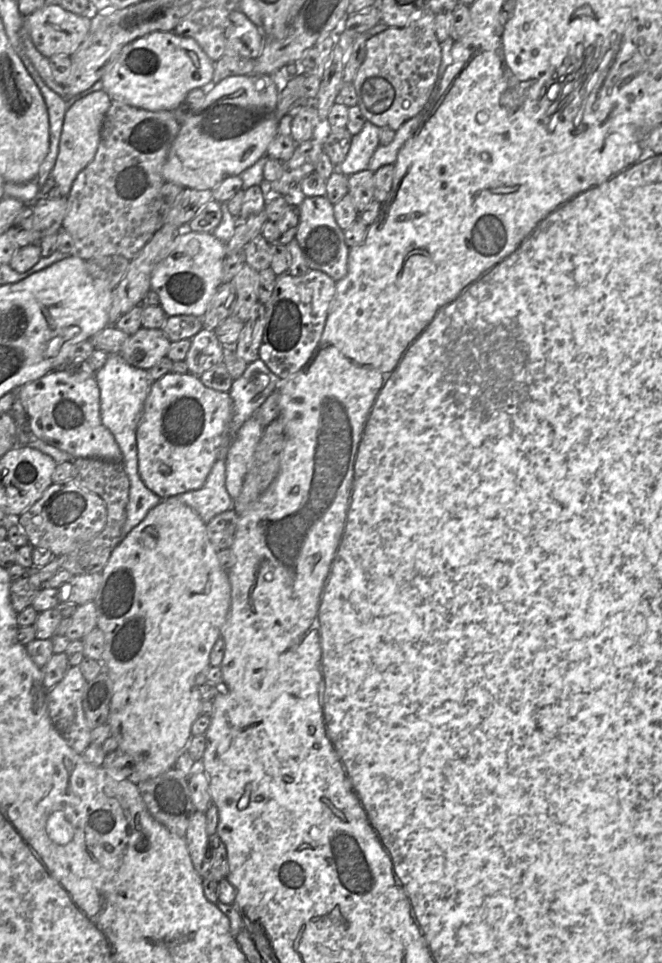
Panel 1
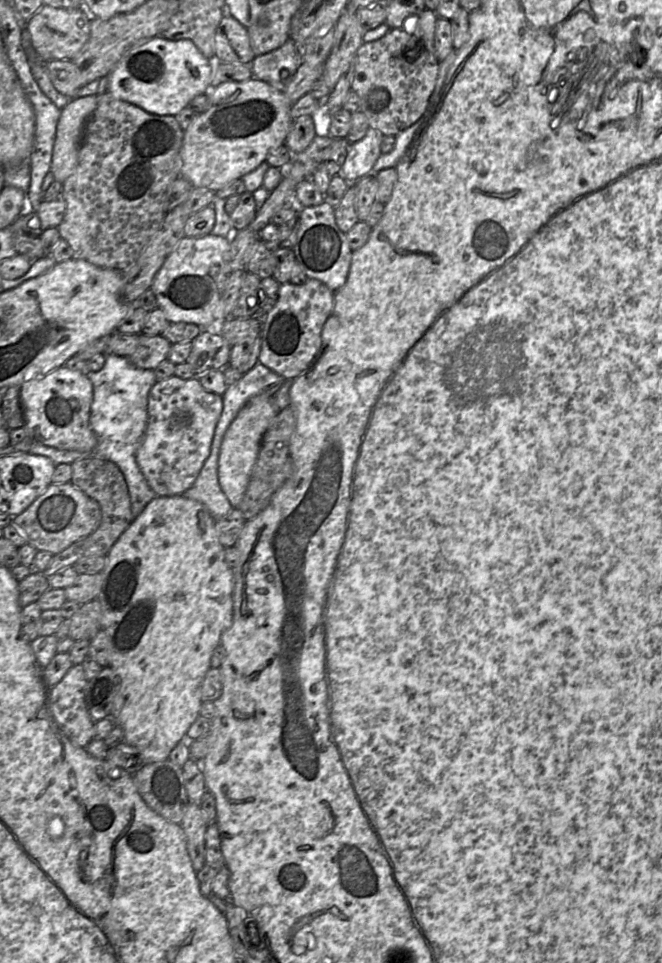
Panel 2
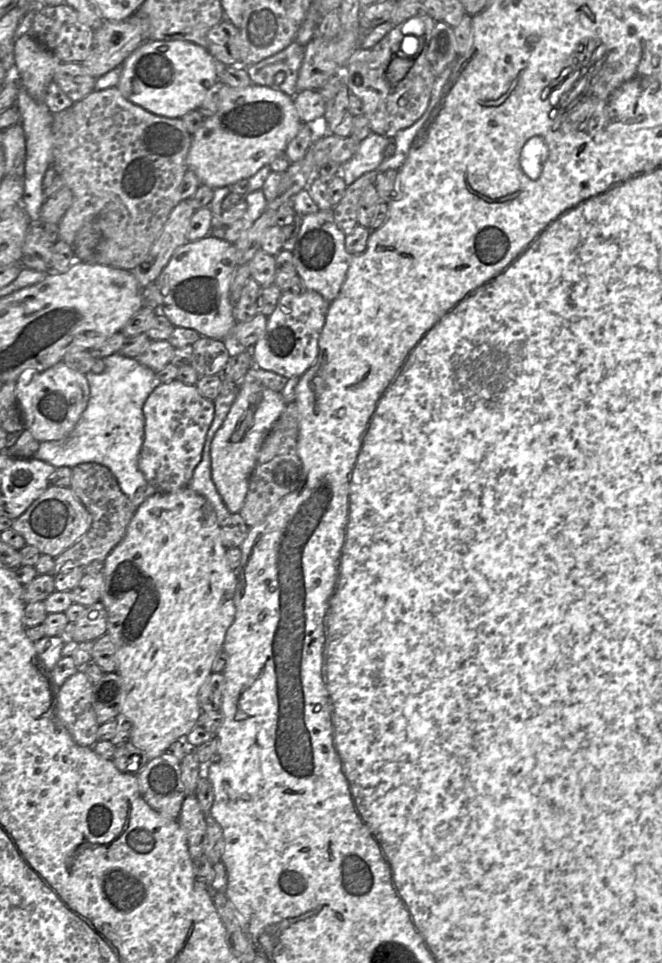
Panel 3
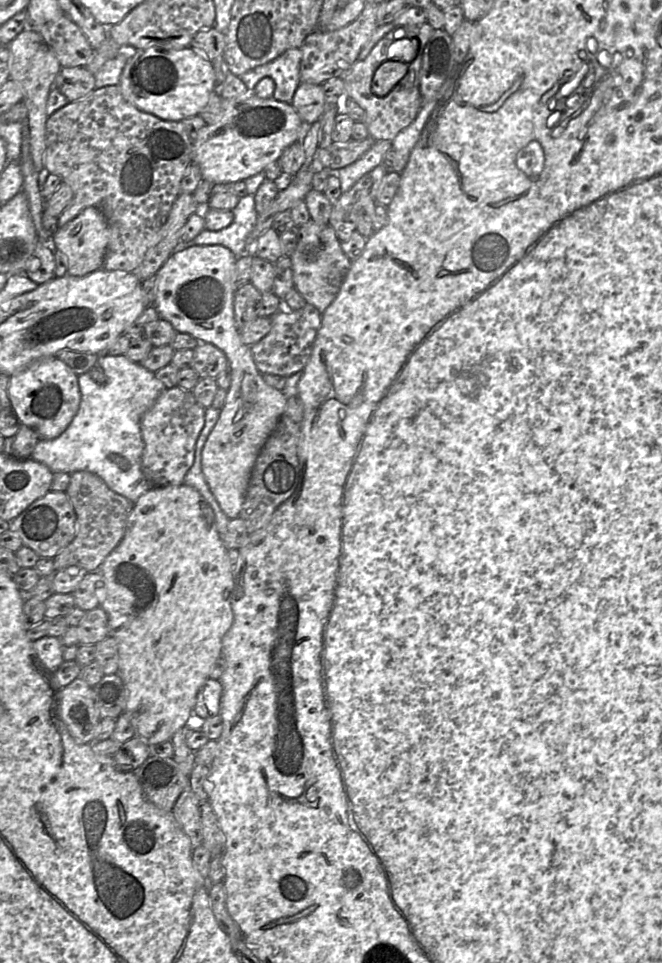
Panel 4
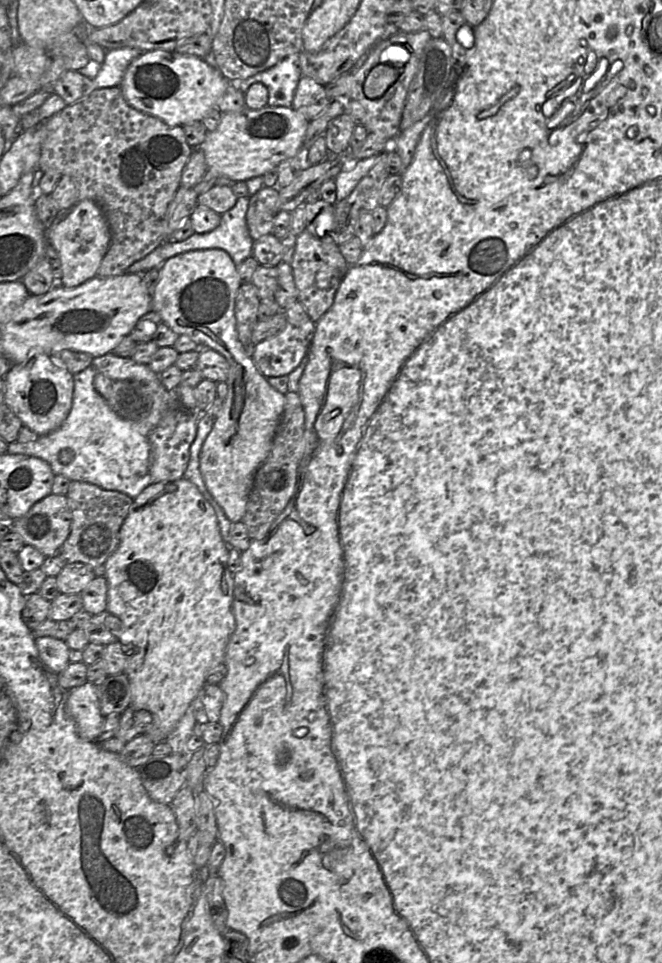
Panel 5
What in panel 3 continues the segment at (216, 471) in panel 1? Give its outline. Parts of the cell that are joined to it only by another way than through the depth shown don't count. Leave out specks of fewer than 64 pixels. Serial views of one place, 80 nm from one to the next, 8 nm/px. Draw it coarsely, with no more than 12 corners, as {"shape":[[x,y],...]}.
{"shape":[[204,446],[188,487],[211,503],[221,528],[231,513],[212,479],[210,449]]}

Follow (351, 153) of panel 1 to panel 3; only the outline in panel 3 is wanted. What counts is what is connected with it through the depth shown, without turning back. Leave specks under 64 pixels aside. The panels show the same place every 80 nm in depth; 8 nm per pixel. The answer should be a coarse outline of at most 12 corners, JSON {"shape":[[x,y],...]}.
{"shape":[[371,133],[341,165],[347,186],[378,171],[393,138]]}

